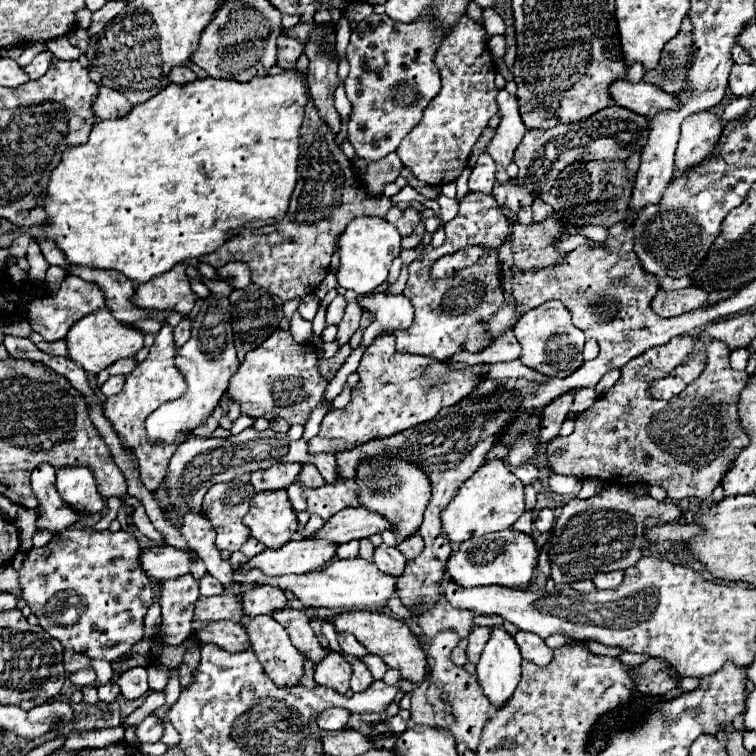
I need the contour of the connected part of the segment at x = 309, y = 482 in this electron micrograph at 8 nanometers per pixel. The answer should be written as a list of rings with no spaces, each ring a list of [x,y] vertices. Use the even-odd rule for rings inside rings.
[[[304,464],[302,466],[300,474],[296,476],[296,482],[300,482],[306,488],[320,488],[320,486],[326,484],[324,478],[320,476],[320,472],[316,470],[316,466],[312,466],[312,464]]]

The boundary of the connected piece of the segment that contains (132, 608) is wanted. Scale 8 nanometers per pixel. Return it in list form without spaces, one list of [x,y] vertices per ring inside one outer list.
[[[64,530],[56,534],[50,544],[26,552],[18,580],[20,596],[38,618],[38,624],[64,648],[72,648],[88,658],[114,660],[144,636],[144,616],[152,604],[152,588],[140,568],[140,546],[126,530]]]

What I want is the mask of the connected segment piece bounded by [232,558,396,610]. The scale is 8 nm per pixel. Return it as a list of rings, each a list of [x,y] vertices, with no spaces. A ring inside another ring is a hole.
[[[362,558],[354,560],[334,560],[324,570],[308,572],[305,574],[286,574],[286,576],[268,576],[260,570],[250,572],[234,572],[232,582],[236,584],[248,584],[248,586],[262,586],[270,584],[274,588],[280,588],[284,592],[292,592],[306,608],[380,608],[386,606],[388,598],[396,592],[396,578],[390,574],[384,574],[376,568],[376,564],[366,562]]]

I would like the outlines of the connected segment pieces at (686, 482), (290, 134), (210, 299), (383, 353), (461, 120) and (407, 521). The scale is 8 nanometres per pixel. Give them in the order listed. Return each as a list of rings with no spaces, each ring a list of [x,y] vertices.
[[[676,336],[664,346],[656,346],[642,356],[628,362],[620,372],[620,380],[614,388],[596,400],[586,412],[576,418],[576,428],[568,438],[556,438],[548,444],[546,456],[548,464],[556,474],[574,476],[574,478],[598,478],[602,482],[646,482],[648,486],[662,486],[668,492],[670,500],[682,498],[708,498],[714,488],[720,484],[724,474],[732,468],[736,454],[748,446],[748,436],[738,420],[738,398],[748,382],[746,372],[734,372],[730,368],[730,350],[724,342],[708,344],[708,362],[706,370],[696,378],[680,396],[672,400],[654,400],[650,396],[650,382],[668,374],[678,364],[682,364],[696,348],[694,336]]]
[[[286,70],[276,76],[262,76],[252,78],[250,82],[236,82],[236,80],[214,80],[214,78],[196,78],[194,82],[188,82],[184,86],[180,84],[168,84],[162,92],[158,92],[152,100],[138,104],[126,114],[124,118],[116,120],[100,120],[94,124],[90,138],[84,146],[68,148],[62,154],[60,164],[54,168],[48,190],[44,196],[44,208],[50,214],[50,224],[44,226],[32,226],[32,228],[16,228],[18,234],[28,234],[32,238],[46,236],[52,238],[58,248],[66,254],[70,264],[88,266],[88,268],[102,268],[102,270],[116,270],[122,272],[126,278],[134,282],[148,282],[150,278],[168,272],[172,266],[180,264],[188,258],[200,258],[214,250],[218,250],[228,238],[232,238],[240,228],[246,224],[256,228],[256,220],[262,222],[280,222],[284,214],[288,212],[290,196],[298,180],[298,138],[300,138],[300,126],[304,120],[304,106],[310,100],[308,86],[304,82],[304,74],[296,70]]]
[[[208,294],[200,306],[198,316],[192,320],[192,336],[176,354],[176,368],[184,374],[188,388],[178,400],[166,402],[146,418],[146,434],[152,442],[172,444],[182,432],[192,432],[198,424],[202,424],[218,406],[232,374],[236,374],[240,360],[236,358],[230,322],[232,318],[226,304],[230,304],[226,296]]]
[[[382,334],[378,336],[372,346],[364,352],[362,362],[358,366],[360,382],[352,388],[352,400],[344,410],[330,410],[320,426],[320,432],[316,438],[310,440],[310,452],[342,452],[342,450],[352,450],[356,446],[362,446],[368,440],[374,438],[388,438],[392,434],[398,434],[402,430],[408,430],[416,424],[432,420],[442,408],[448,408],[466,396],[474,392],[474,388],[484,380],[484,372],[466,372],[466,370],[456,370],[454,366],[436,360],[436,358],[424,358],[416,354],[400,354],[394,348],[394,336],[392,334]]]
[[[468,16],[460,18],[454,30],[444,38],[436,52],[436,68],[440,70],[442,90],[424,110],[422,122],[400,142],[396,154],[402,164],[422,182],[442,186],[454,182],[468,164],[472,146],[476,144],[488,120],[498,112],[494,86],[494,60],[484,40],[484,28]]]
[[[380,454],[380,458],[360,460],[356,470],[356,484],[358,484],[358,498],[362,506],[368,510],[380,512],[394,524],[394,536],[400,540],[418,532],[422,514],[426,510],[430,498],[430,482],[424,470],[412,466],[412,462],[404,462],[402,458],[392,458],[392,454]]]

